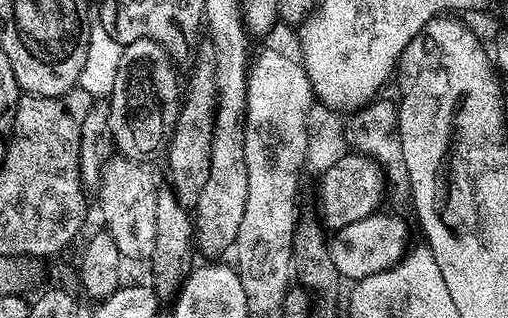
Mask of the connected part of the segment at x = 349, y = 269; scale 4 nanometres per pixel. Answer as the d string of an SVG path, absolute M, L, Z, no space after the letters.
M386 211L376 212L361 221L337 228L334 234L329 240L331 260L334 261L341 278L352 279L351 281L362 280L399 263L407 254L410 245L407 223L396 215L386 214Z

